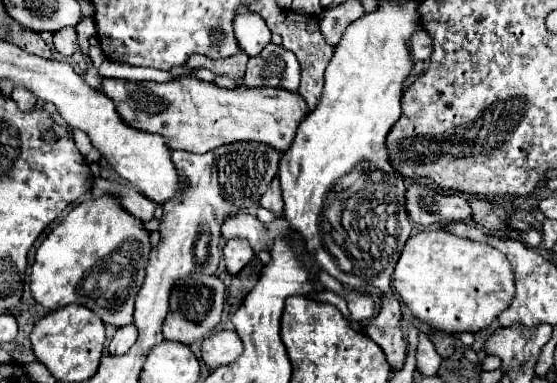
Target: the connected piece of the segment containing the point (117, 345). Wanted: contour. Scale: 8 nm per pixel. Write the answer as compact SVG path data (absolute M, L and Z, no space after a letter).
M133 323L117 329L115 337L109 343L109 353L111 355L125 355L129 351L129 347L135 343L135 339L137 339L137 327Z

